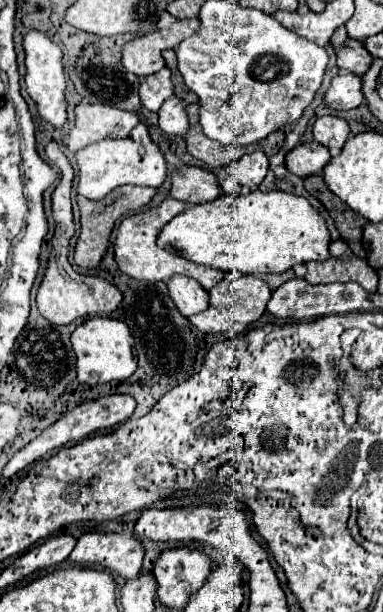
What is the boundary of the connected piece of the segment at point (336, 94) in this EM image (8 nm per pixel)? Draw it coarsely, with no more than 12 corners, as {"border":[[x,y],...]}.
{"border":[[334,76],[324,92],[332,110],[352,110],[364,104],[360,76]]}

